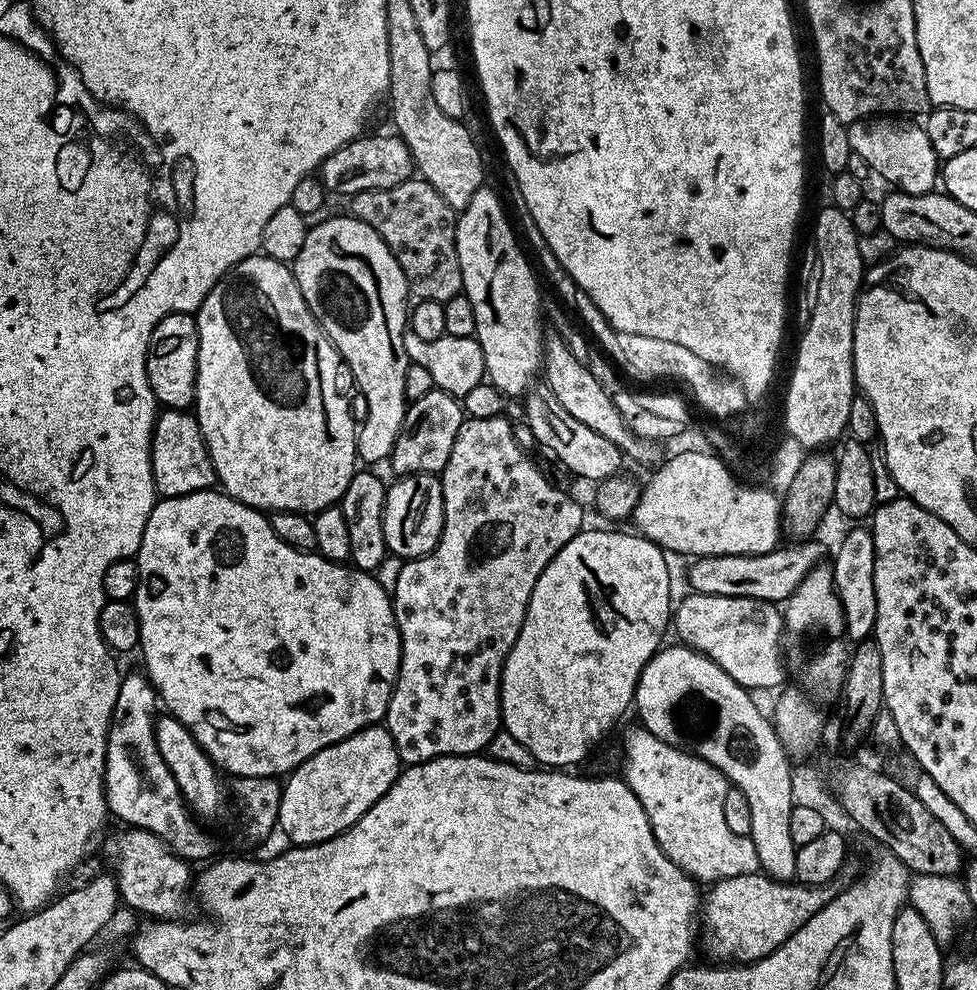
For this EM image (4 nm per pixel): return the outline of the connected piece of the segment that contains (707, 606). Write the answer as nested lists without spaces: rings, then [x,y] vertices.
[[[689,591],[684,601],[677,603],[674,608],[674,632],[677,632],[679,643],[693,648],[706,658],[710,658],[734,682],[749,690],[756,688],[779,689],[786,680],[786,660],[782,655],[782,641],[786,635],[784,631],[784,618],[781,609],[769,600],[755,600],[754,598],[734,598],[733,596],[715,596]]]

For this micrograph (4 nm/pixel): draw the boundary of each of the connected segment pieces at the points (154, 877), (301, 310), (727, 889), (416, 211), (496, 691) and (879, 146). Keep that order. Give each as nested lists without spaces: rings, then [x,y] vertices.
[[[131,826],[125,827],[123,830],[124,832],[120,832],[117,836],[108,836],[104,840],[104,856],[106,859],[109,860],[110,863],[116,864],[116,869],[114,869],[114,875],[116,878],[116,884],[120,887],[120,898],[121,901],[125,905],[129,904],[130,907],[133,908],[136,912],[145,912],[145,917],[148,918],[155,918],[158,920],[171,920],[173,918],[179,917],[181,914],[180,911],[184,908],[184,903],[188,900],[188,892],[190,896],[190,889],[193,887],[194,884],[194,872],[191,872],[189,861],[182,859],[182,857],[177,856],[175,852],[172,851],[171,848],[168,847],[166,842],[162,842],[162,838],[158,838],[154,834],[150,834],[146,830],[142,830],[141,828],[134,828]]]
[[[263,254],[247,256],[242,262],[238,262],[234,265],[234,267],[212,287],[210,294],[206,294],[206,298],[202,302],[200,309],[195,313],[195,317],[196,329],[198,330],[198,362],[196,363],[196,399],[194,401],[194,415],[204,435],[204,441],[208,447],[208,453],[210,454],[212,465],[216,471],[216,479],[219,487],[223,489],[227,495],[232,496],[236,500],[240,500],[244,504],[250,505],[251,508],[267,510],[269,513],[303,512],[305,514],[315,514],[321,512],[324,508],[339,505],[340,499],[346,494],[346,486],[350,486],[350,478],[358,470],[358,457],[356,455],[356,433],[358,431],[358,424],[357,421],[352,421],[352,408],[348,405],[348,396],[340,389],[340,368],[342,372],[340,353],[336,351],[336,348],[330,342],[330,338],[324,333],[322,326],[314,318],[310,306],[306,306],[306,298],[302,298],[302,290],[298,290],[298,282],[294,278],[291,267],[289,267],[285,261],[275,260]]]
[[[760,872],[717,880],[707,891],[702,900],[702,948],[704,944],[712,959],[709,961],[731,962],[736,966],[753,964],[778,950],[837,893],[832,884],[805,886],[774,880]]]
[[[409,178],[398,186],[359,192],[351,197],[350,204],[351,215],[369,224],[390,246],[390,254],[402,266],[409,297],[443,305],[463,293],[462,266],[456,249],[457,213],[434,186],[419,178]]]
[[[507,415],[494,418],[468,418],[458,430],[458,438],[454,442],[454,450],[450,450],[450,458],[443,472],[439,473],[444,499],[444,529],[440,541],[432,552],[425,556],[409,559],[402,566],[402,574],[398,574],[396,587],[391,589],[392,609],[396,615],[396,625],[400,631],[400,669],[396,679],[396,688],[388,703],[386,727],[394,738],[396,749],[405,765],[424,764],[428,760],[436,760],[440,756],[470,756],[480,754],[487,749],[494,734],[501,731],[500,722],[500,675],[504,669],[506,658],[522,630],[522,622],[526,618],[526,610],[530,602],[530,594],[546,566],[585,527],[584,512],[580,504],[572,496],[567,496],[556,484],[551,484],[544,477],[544,472],[524,453],[522,445],[516,441],[516,432],[508,421]]]
[[[869,118],[856,120],[848,125],[848,137],[852,151],[862,154],[866,158],[869,169],[876,172],[884,180],[889,180],[889,185],[895,186],[901,192],[909,192],[917,196],[923,192],[933,191],[938,184],[938,157],[934,146],[930,146],[930,138],[926,130],[919,123],[908,118]]]

